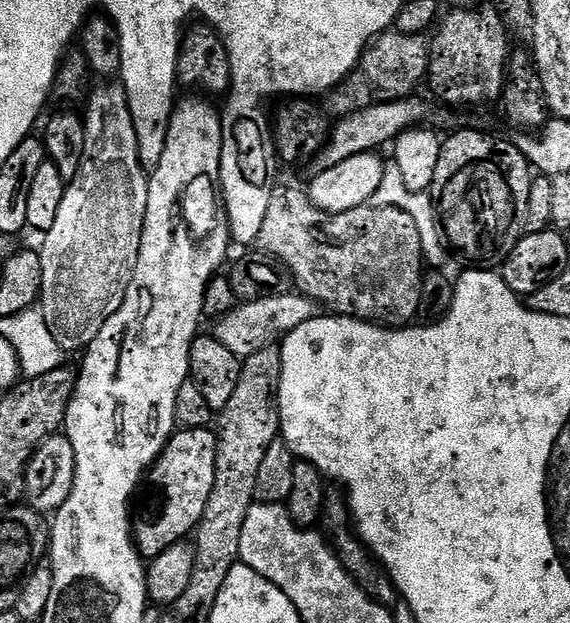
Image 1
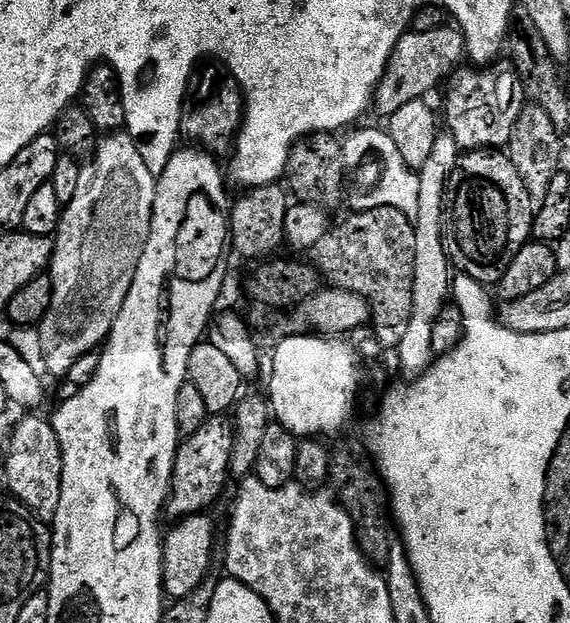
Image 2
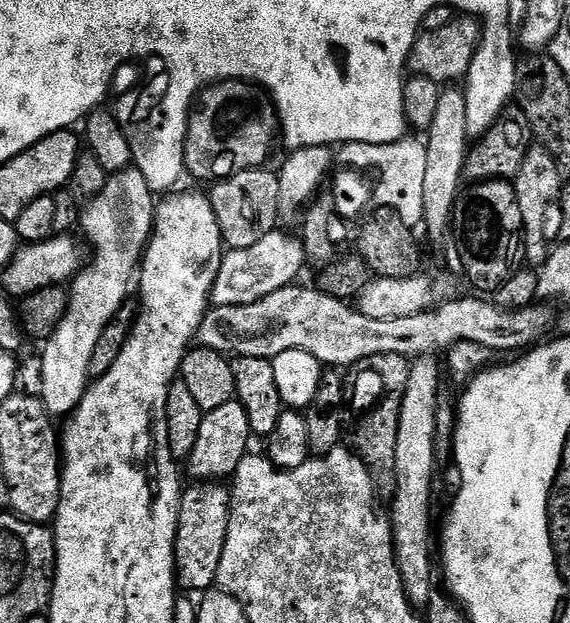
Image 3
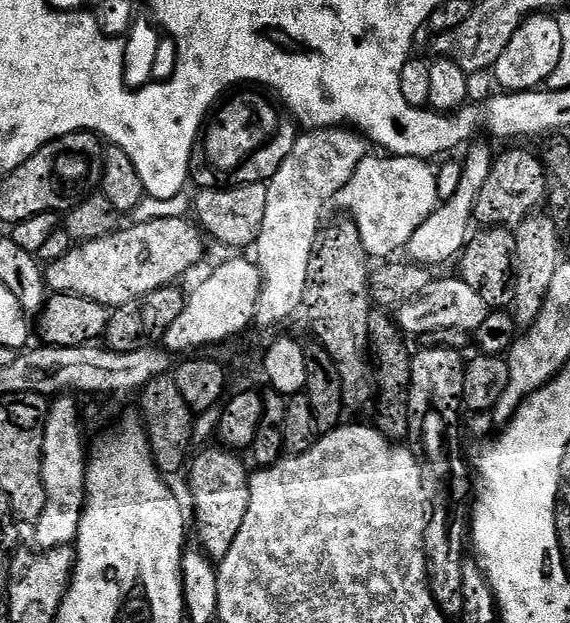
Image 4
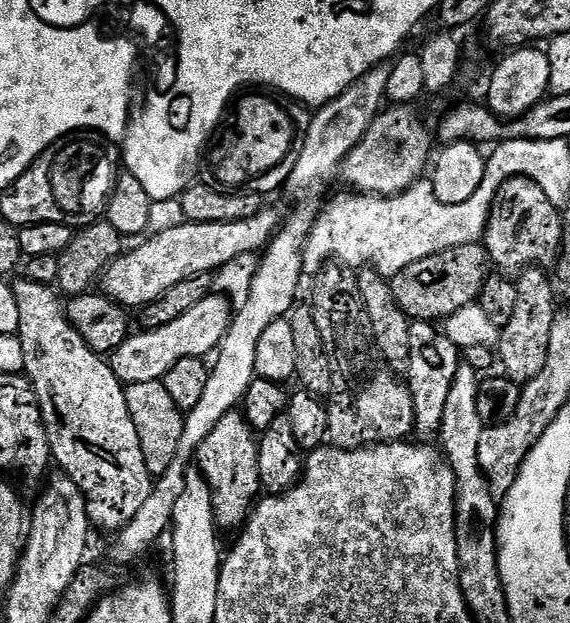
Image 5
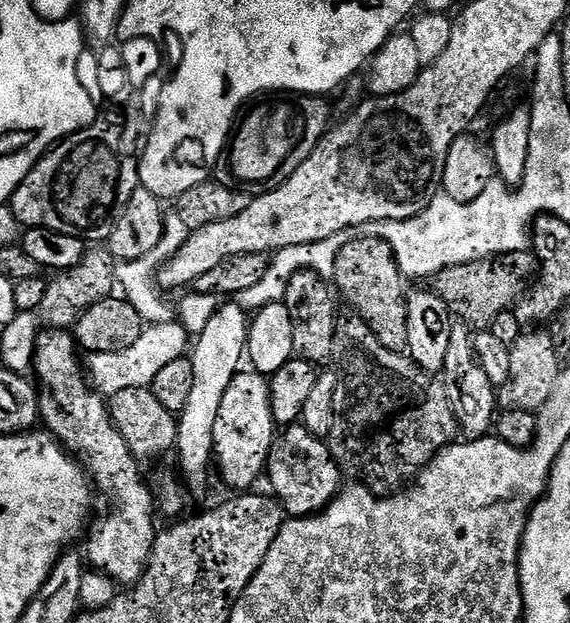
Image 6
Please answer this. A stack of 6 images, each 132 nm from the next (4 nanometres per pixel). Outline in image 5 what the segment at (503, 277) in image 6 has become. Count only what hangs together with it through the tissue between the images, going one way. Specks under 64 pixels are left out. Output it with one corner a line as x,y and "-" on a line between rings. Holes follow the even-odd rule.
479,242
430,254
429,257
406,266
390,283
396,305
407,314
409,320
440,322
463,307
477,303
489,275
488,250

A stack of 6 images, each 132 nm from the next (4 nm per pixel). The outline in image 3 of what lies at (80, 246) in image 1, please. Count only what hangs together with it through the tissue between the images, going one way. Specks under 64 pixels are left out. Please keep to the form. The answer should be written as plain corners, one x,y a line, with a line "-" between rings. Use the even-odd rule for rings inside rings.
135,166
114,172
109,175
106,186
98,195
87,201
80,217
79,227
84,228
83,239
92,243
92,256
90,252
90,263
81,267
70,284
70,295
68,298
68,309
62,318
62,322
54,330
49,340
43,341
44,353
40,356
40,389
39,395
44,401
44,408
48,415
53,418
67,418
75,412
77,406
82,402
84,393
90,387
90,358
94,354
94,346
98,346
98,338
102,330
110,326
114,314
118,312
123,304
129,303
128,291
133,291
134,281
138,276
138,269
144,258
144,250
148,241
152,239
152,226
157,201
154,199
152,187
146,182
146,178

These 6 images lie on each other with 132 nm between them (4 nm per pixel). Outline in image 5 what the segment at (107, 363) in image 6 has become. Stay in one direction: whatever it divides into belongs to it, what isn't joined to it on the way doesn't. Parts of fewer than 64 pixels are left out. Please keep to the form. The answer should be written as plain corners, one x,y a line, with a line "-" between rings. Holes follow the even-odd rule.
221,294
207,296
202,302
198,302
198,306
194,306
194,310
182,314
182,318
177,318
161,328
140,330
137,336
136,333
129,335
128,340
111,353
110,363
114,374
125,386
134,382
163,380
174,362
195,356
204,358
208,351
218,349
233,315
234,309
227,297

